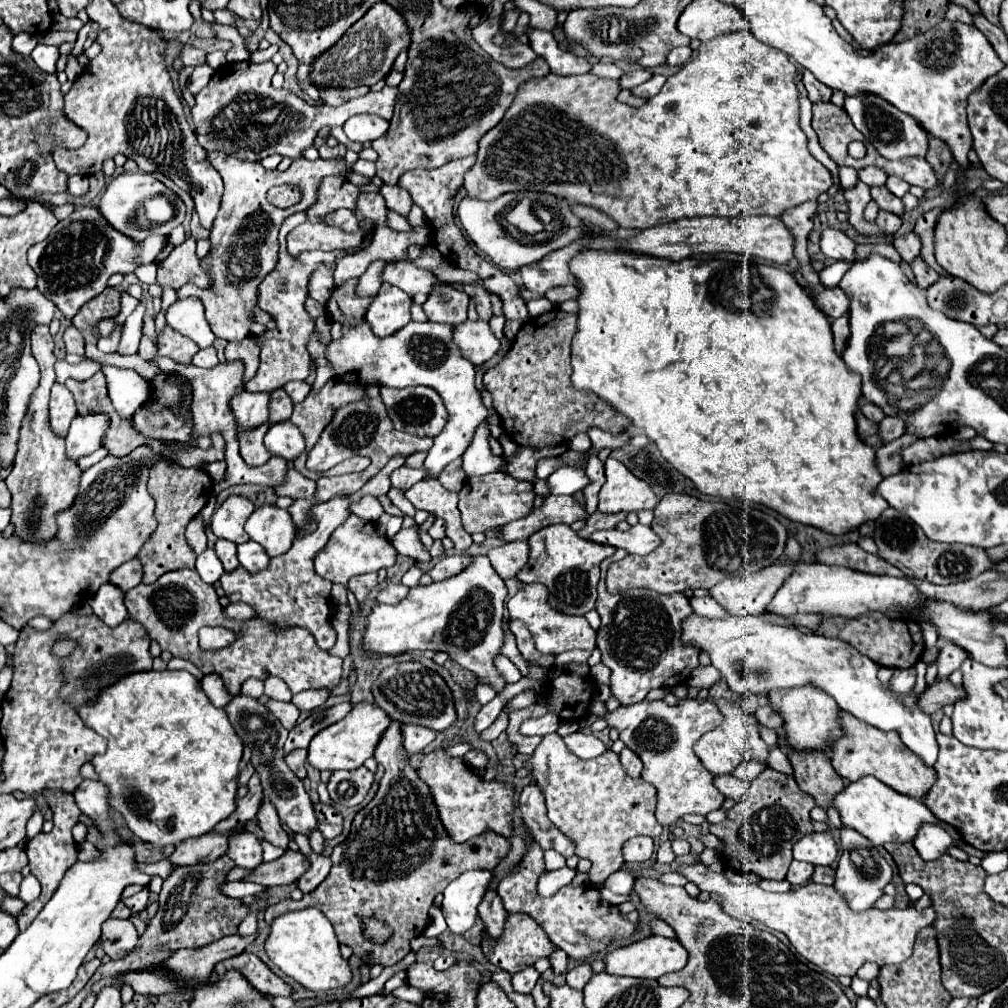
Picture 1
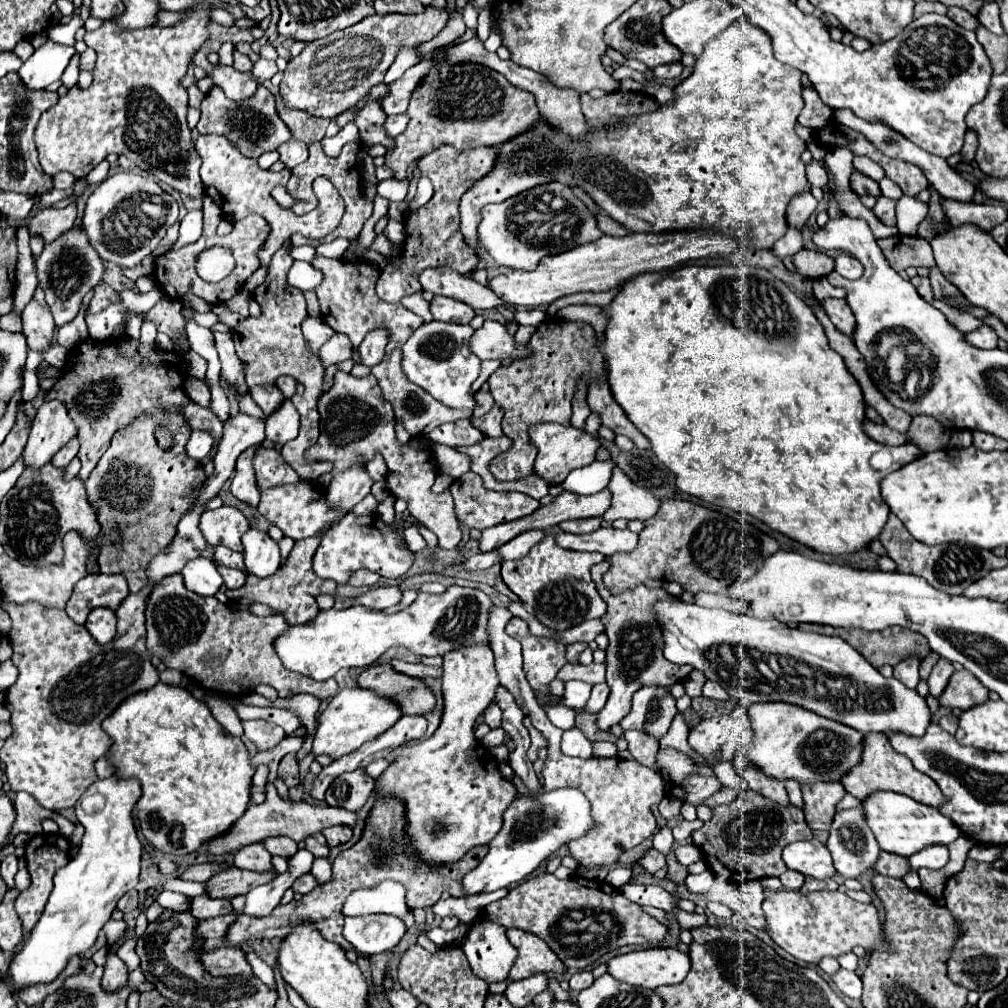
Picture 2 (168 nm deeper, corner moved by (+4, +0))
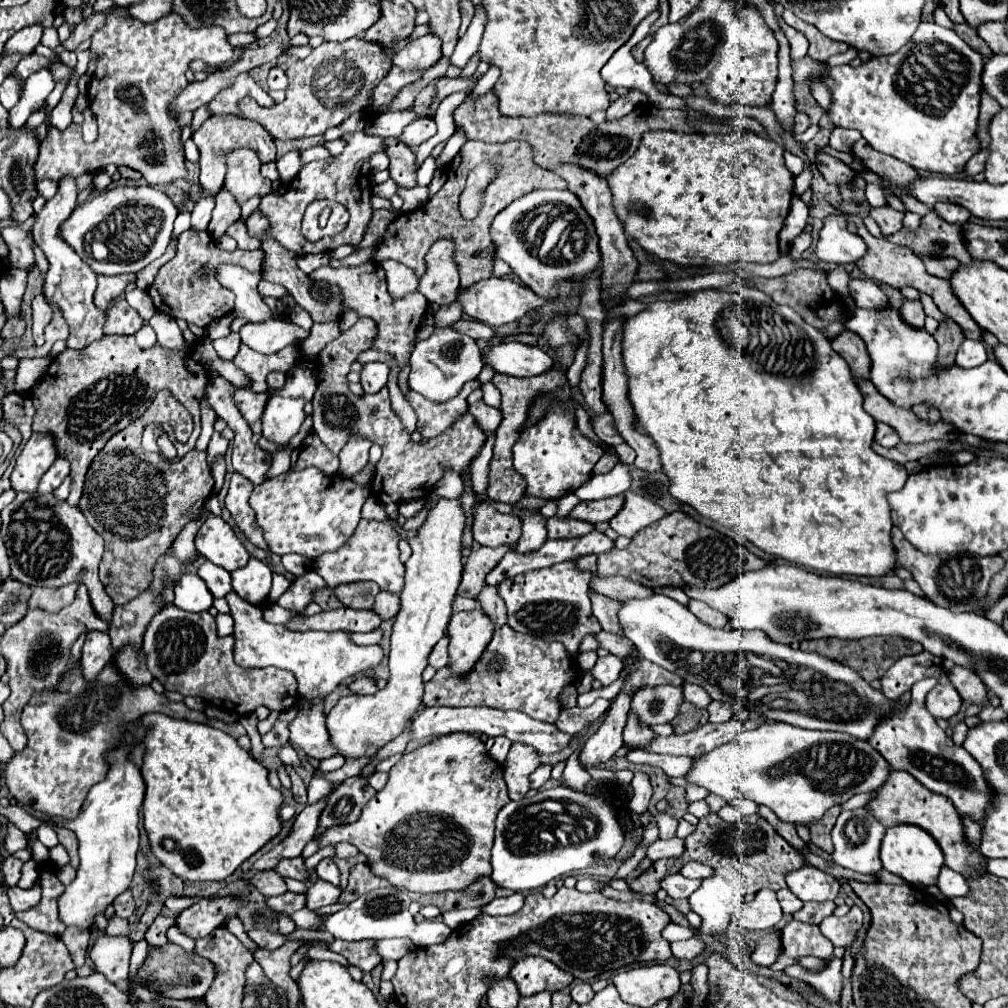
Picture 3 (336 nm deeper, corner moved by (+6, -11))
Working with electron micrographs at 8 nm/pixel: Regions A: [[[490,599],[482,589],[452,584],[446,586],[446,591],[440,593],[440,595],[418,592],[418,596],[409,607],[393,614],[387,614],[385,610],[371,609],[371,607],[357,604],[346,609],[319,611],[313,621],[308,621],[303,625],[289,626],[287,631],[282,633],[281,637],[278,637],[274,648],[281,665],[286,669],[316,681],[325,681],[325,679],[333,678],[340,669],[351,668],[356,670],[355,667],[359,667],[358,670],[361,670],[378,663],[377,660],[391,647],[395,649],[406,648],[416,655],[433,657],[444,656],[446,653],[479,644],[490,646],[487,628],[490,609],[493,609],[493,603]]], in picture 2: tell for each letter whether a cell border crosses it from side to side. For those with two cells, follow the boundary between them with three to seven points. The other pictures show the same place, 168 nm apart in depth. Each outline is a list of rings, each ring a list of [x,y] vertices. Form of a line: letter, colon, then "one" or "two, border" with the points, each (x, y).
A: one

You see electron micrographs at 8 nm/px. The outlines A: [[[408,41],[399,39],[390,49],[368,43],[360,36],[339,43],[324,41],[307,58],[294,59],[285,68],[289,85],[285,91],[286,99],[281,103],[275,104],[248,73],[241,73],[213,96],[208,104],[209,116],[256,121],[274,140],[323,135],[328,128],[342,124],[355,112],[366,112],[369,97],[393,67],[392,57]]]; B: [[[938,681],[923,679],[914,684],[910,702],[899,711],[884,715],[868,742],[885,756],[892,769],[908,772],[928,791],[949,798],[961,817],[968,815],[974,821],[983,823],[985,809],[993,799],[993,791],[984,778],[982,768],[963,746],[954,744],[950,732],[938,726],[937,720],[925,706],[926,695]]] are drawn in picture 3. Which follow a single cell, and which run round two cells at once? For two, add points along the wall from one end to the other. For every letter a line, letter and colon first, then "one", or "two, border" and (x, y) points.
A: two, border (275, 104), (261, 106), (253, 99), (245, 98), (238, 105), (244, 117)
B: one

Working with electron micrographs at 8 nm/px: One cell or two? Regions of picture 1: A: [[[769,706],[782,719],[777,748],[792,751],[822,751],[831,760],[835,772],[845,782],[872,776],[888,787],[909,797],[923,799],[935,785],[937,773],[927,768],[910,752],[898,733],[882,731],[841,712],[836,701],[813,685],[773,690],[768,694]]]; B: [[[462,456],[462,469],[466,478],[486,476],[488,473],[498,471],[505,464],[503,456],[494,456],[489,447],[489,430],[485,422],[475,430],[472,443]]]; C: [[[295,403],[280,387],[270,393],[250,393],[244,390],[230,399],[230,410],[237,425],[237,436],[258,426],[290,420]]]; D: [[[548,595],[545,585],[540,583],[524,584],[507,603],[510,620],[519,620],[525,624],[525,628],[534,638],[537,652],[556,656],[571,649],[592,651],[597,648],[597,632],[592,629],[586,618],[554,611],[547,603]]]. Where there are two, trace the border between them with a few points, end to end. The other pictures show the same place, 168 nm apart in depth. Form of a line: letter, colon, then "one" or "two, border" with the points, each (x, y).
A: two, border (840, 711), (842, 736), (832, 746), (831, 759)
B: one
C: two, border (269, 393), (268, 408), (269, 423)
D: one

